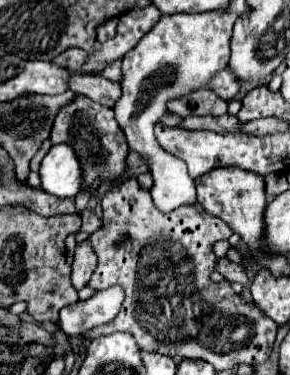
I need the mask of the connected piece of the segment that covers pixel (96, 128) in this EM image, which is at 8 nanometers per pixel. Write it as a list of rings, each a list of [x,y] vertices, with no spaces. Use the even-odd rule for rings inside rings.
[[[75,94],[75,98],[67,106],[59,108],[51,130],[51,142],[53,144],[67,142],[71,148],[77,150],[85,174],[83,188],[87,188],[99,176],[103,182],[109,182],[125,172],[125,156],[129,146],[123,130],[119,128],[113,116],[113,110],[107,110],[107,106],[99,106],[97,102],[91,102],[91,98],[83,94]]]

